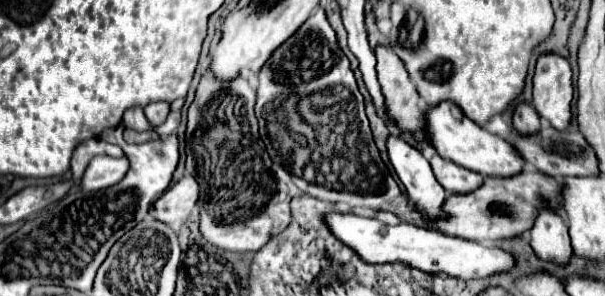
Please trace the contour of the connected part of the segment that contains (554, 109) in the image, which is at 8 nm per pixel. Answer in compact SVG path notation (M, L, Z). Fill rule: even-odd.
M543 55L537 61L533 75L533 107L555 129L567 131L571 125L573 81L567 59Z

